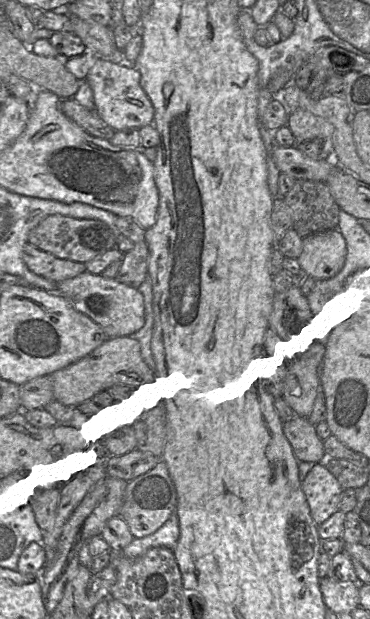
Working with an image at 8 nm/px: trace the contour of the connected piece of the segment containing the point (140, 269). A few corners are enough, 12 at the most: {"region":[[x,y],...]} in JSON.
{"region":[[143,240],[124,254],[115,279],[138,289],[148,278]]}

